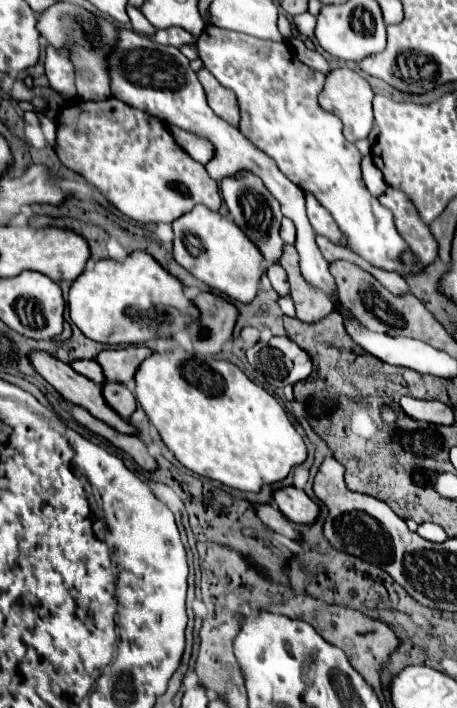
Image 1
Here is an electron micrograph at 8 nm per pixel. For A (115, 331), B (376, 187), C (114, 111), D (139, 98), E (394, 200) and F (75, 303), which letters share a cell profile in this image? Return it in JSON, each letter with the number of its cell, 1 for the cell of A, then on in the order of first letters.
{"A":1,"B":2,"C":3,"D":4,"E":5,"F":1}

